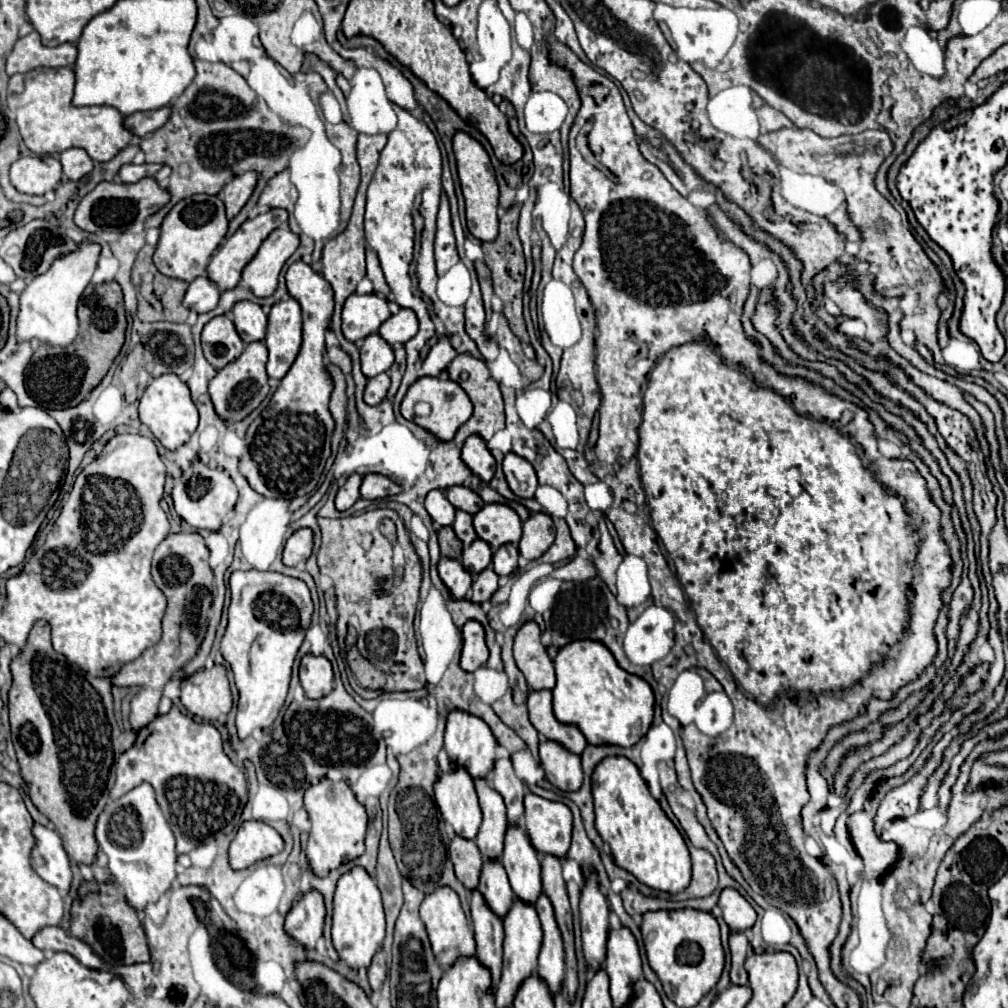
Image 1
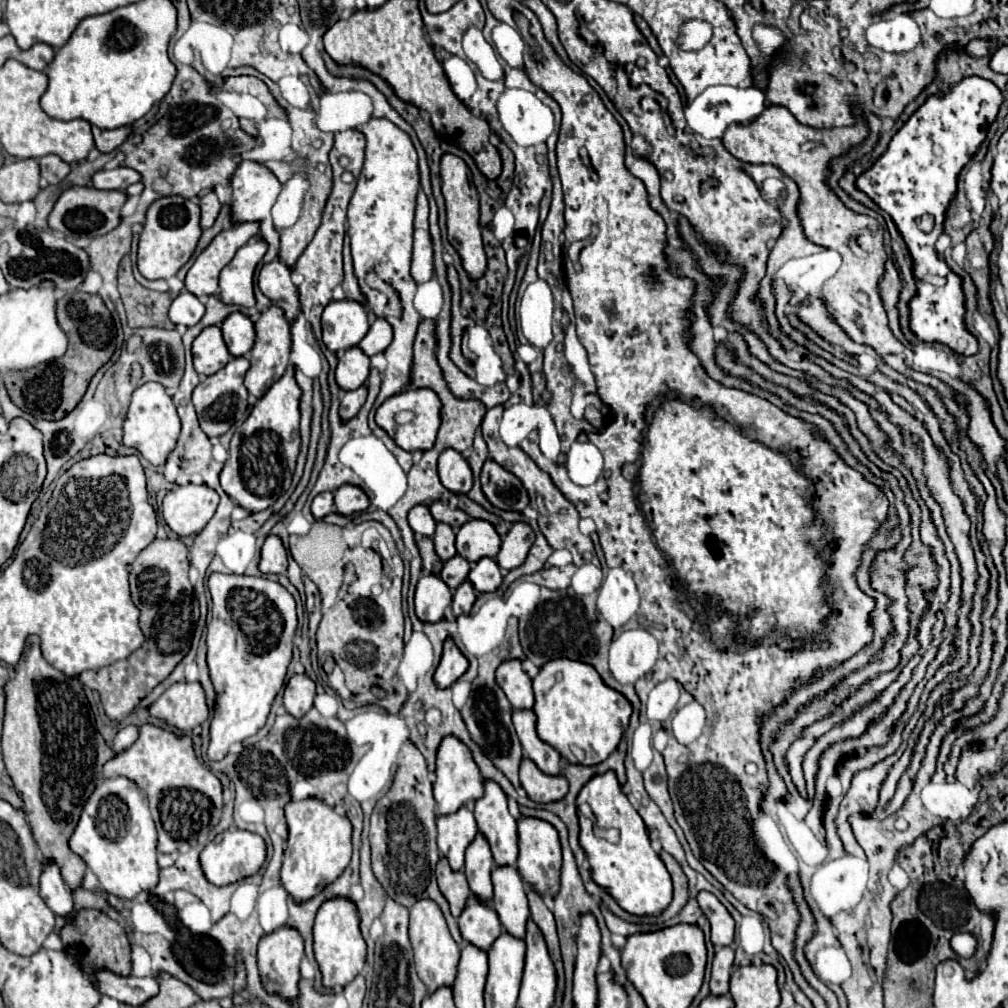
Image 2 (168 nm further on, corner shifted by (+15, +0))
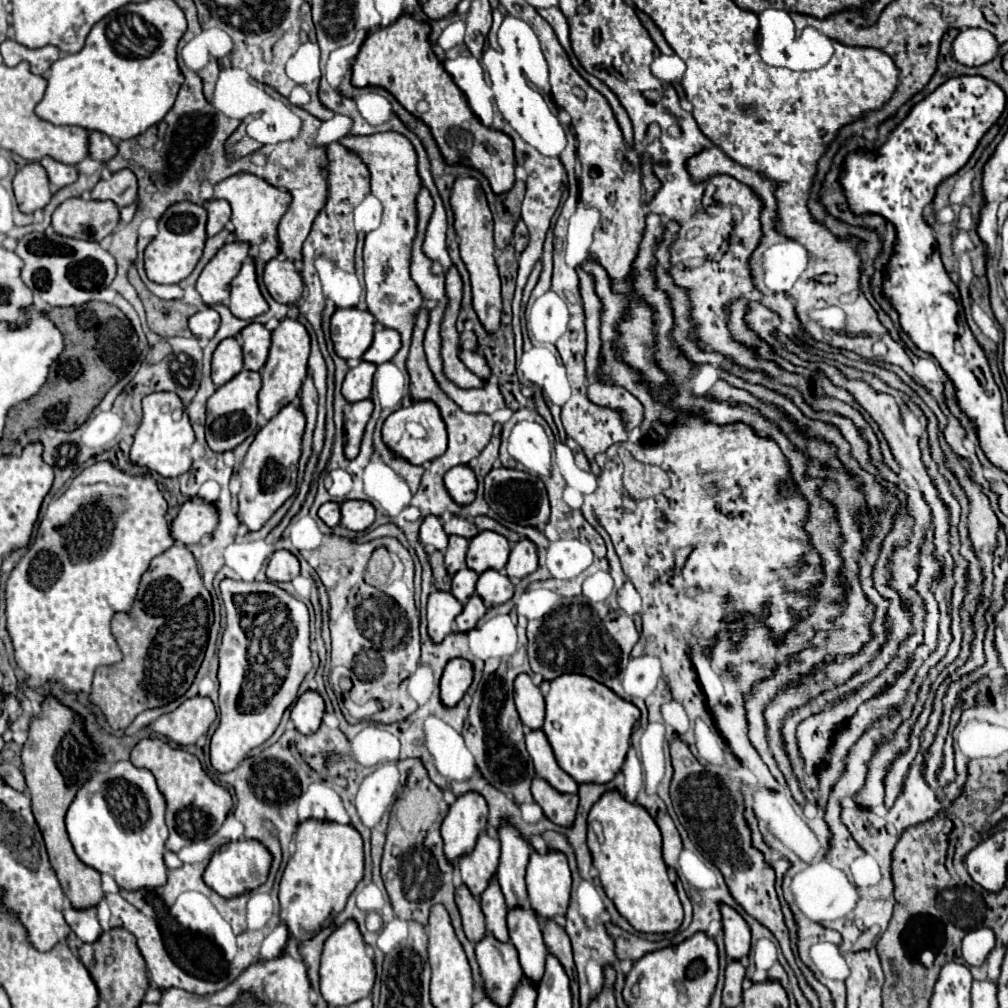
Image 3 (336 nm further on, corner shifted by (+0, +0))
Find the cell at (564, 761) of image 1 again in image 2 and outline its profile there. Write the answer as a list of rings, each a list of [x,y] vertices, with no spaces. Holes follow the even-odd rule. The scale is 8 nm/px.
[[[527,756],[521,760],[521,774],[519,776],[521,776],[521,784],[523,784],[525,792],[535,802],[561,800],[569,788],[569,782],[563,774],[557,774],[557,776],[545,774]]]

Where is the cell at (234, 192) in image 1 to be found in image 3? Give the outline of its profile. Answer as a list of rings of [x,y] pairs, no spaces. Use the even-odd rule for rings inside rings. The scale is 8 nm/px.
[[[210,200],[210,204],[208,204],[206,212],[208,212],[206,236],[210,238],[210,236],[218,234],[218,232],[226,226],[226,222],[230,220],[232,210],[228,208],[228,202],[226,202],[226,200]]]

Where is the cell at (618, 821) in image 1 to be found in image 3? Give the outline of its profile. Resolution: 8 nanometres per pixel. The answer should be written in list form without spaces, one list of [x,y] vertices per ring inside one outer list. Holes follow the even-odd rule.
[[[606,792],[590,810],[590,822],[598,820],[602,824],[604,830],[604,842],[600,844],[592,826],[588,826],[588,848],[592,852],[592,864],[598,870],[598,878],[600,884],[606,892],[606,896],[614,902],[616,910],[630,922],[630,926],[636,932],[642,934],[666,934],[666,932],[674,932],[680,928],[682,920],[684,920],[684,912],[682,912],[682,904],[678,900],[676,888],[668,878],[668,868],[662,860],[662,852],[660,852],[660,830],[656,828],[656,822],[652,820],[652,816],[648,816],[648,812],[644,812],[644,808],[640,808],[638,804],[626,802],[624,796],[620,796],[618,792]]]

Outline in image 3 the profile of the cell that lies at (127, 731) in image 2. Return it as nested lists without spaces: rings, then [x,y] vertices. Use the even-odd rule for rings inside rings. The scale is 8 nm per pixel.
[[[116,762],[106,772],[92,772],[92,776],[78,788],[66,812],[66,832],[76,856],[100,874],[110,874],[124,890],[158,888],[166,884],[168,868],[162,860],[166,850],[168,828],[164,824],[166,800],[160,794],[152,772],[136,768],[132,762]]]

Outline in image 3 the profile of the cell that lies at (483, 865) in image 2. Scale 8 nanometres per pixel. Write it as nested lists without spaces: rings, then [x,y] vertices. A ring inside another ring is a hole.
[[[496,880],[486,888],[484,896],[480,898],[480,906],[486,918],[486,932],[494,936],[498,942],[508,942],[508,928],[506,928],[506,914],[508,908],[504,904],[504,896],[500,896],[500,886]]]

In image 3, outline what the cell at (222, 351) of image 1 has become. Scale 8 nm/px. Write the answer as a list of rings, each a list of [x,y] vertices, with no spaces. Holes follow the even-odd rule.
[[[234,338],[222,340],[212,358],[212,382],[224,386],[242,370],[242,348]]]

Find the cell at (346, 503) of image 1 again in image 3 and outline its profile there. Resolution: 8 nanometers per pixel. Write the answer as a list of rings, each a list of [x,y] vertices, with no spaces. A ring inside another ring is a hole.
[[[326,502],[326,504],[322,504],[320,510],[318,510],[318,518],[326,526],[334,528],[340,522],[340,504],[338,502]]]

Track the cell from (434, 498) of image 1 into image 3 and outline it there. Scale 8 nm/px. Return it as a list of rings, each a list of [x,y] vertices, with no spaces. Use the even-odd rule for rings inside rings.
[[[426,516],[422,520],[420,532],[418,532],[418,540],[424,546],[434,546],[440,552],[444,552],[446,546],[448,546],[448,536],[446,536],[446,532],[442,528],[442,522],[436,520],[436,516]]]

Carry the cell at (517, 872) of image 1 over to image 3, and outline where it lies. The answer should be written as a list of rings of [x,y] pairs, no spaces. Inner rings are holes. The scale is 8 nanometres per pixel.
[[[516,908],[516,912],[508,912],[508,930],[510,942],[518,952],[524,978],[528,978],[532,986],[538,986],[544,976],[548,950],[544,948],[540,922],[532,908]]]

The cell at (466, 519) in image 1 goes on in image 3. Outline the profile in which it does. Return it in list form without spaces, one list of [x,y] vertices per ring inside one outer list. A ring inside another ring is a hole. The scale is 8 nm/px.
[[[450,536],[448,548],[444,550],[444,566],[450,576],[454,576],[460,568],[464,568],[466,552],[468,552],[468,540],[460,536]]]

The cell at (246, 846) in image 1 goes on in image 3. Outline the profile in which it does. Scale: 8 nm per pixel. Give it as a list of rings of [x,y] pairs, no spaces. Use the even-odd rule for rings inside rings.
[[[256,840],[230,842],[230,844],[224,844],[220,850],[214,852],[202,880],[214,892],[218,892],[222,898],[234,898],[234,896],[240,896],[242,892],[250,892],[250,890],[262,886],[268,878],[270,862],[272,862],[272,856],[260,842],[256,842]]]

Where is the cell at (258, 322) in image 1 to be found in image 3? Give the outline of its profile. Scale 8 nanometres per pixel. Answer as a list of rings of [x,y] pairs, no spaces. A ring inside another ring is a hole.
[[[252,322],[244,328],[244,332],[240,332],[242,340],[244,340],[244,370],[252,370],[258,372],[268,358],[268,350],[270,350],[270,332],[258,324]]]

